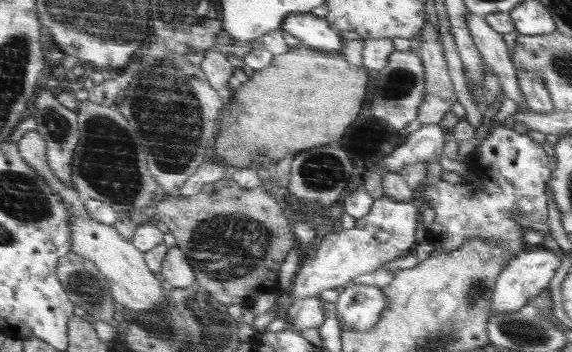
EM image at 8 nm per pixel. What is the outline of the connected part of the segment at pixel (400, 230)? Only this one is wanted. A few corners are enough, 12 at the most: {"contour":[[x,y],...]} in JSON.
{"contour":[[388,196],[325,232],[292,279],[293,303],[403,257],[420,208]]}

